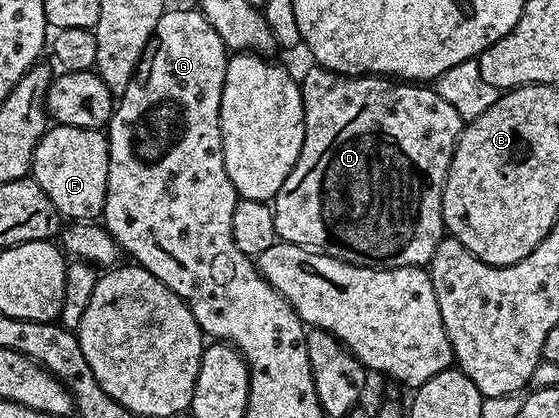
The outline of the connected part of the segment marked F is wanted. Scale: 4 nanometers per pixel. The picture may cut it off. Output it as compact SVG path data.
M54 125L34 147L32 178L46 190L52 205L67 220L94 221L106 209L109 164L110 140L101 130Z

